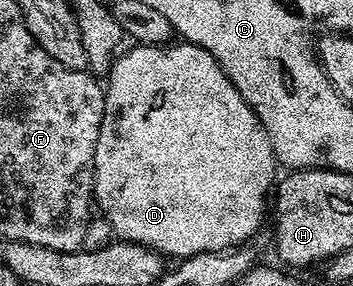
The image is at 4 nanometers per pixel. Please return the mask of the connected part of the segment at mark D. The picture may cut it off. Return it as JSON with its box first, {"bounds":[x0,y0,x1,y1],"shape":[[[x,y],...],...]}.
{"bounds":[93,41,279,260],"shape":[[[184,41],[178,42],[178,47],[174,45],[162,45],[160,47],[143,47],[140,45],[130,46],[130,51],[126,50],[124,53],[118,54],[117,58],[113,60],[112,67],[107,72],[109,84],[104,84],[103,90],[105,93],[105,112],[103,113],[103,121],[99,125],[99,141],[95,145],[95,165],[93,166],[93,203],[99,210],[100,218],[105,219],[109,223],[110,232],[118,240],[127,243],[138,243],[144,247],[149,247],[153,251],[158,251],[163,257],[170,257],[169,255],[177,255],[178,260],[189,259],[192,255],[199,253],[211,253],[212,251],[227,251],[235,247],[239,247],[250,242],[249,238],[256,233],[261,227],[261,222],[265,219],[265,198],[270,198],[271,192],[275,187],[275,180],[278,178],[279,164],[273,155],[273,146],[267,137],[267,133],[263,129],[263,125],[259,121],[259,117],[255,117],[255,113],[251,109],[251,105],[247,105],[247,101],[239,93],[239,89],[235,89],[235,85],[231,85],[231,81],[223,73],[223,69],[217,64],[217,59],[211,57],[211,53],[207,53],[207,49],[203,49],[194,43],[186,43]]]}

